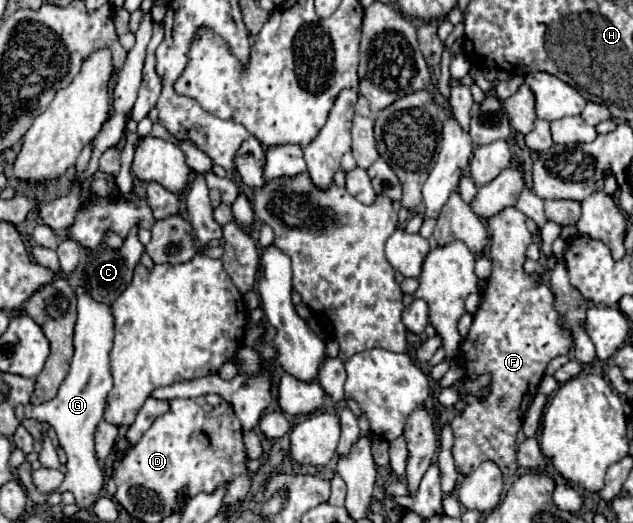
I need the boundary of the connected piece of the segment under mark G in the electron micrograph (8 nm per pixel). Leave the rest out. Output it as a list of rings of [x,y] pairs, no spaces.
[[[86,287],[76,289],[78,297],[78,321],[74,331],[74,357],[70,363],[70,373],[58,389],[58,395],[42,405],[26,405],[26,417],[36,417],[38,421],[48,421],[60,445],[68,457],[68,471],[64,483],[58,487],[58,493],[70,491],[78,493],[78,505],[90,507],[104,487],[104,473],[96,459],[94,449],[94,431],[96,425],[104,417],[106,395],[112,389],[112,375],[110,375],[110,349],[114,339],[114,315],[110,305],[98,303],[88,295]]]

